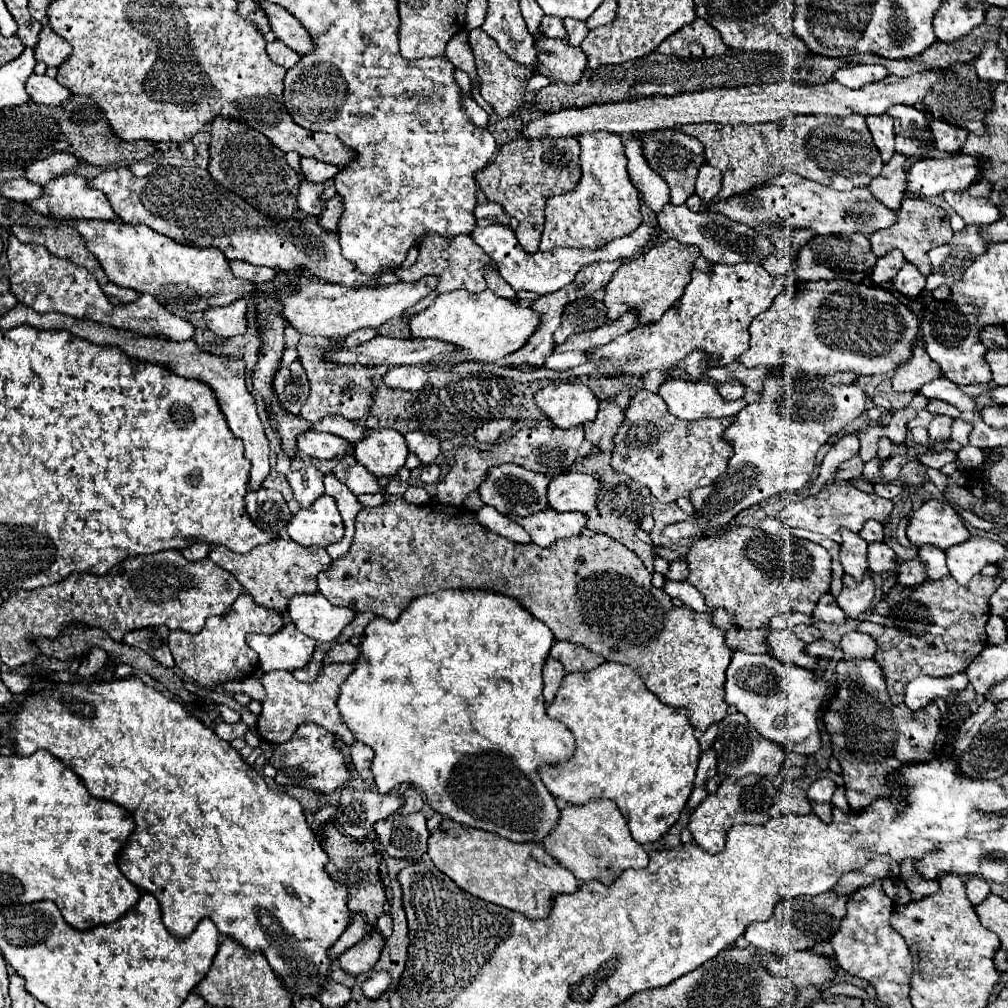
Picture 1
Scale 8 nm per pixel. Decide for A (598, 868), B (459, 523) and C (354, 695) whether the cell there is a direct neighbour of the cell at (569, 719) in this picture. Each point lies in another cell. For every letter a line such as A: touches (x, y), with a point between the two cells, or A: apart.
A: touches (621, 814)
B: touches (655, 694)
C: touches (562, 762)

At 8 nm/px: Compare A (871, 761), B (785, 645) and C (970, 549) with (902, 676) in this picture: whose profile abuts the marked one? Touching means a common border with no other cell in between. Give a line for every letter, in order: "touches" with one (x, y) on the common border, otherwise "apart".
A: touches (885, 683)
B: apart
C: touches (959, 583)

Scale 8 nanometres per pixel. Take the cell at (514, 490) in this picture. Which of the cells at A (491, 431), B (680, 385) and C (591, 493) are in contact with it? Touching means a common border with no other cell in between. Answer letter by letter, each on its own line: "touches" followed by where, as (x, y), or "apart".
A: apart
B: apart
C: touches (546, 494)

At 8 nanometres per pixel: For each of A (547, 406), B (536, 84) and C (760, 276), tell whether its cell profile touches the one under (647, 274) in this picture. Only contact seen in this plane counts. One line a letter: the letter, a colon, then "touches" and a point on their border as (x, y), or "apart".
A: apart
B: apart
C: touches (656, 320)

